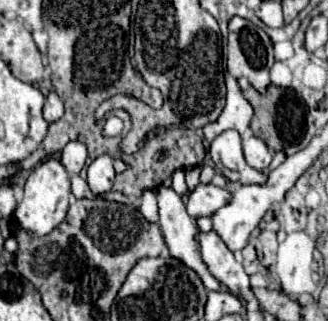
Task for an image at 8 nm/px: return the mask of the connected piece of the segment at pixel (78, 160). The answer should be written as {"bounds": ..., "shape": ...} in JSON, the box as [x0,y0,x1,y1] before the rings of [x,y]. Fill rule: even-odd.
{"bounds":[62,141,88,175],"shape":[[[70,141],[64,149],[62,149],[62,165],[68,169],[70,175],[76,175],[80,173],[80,169],[84,167],[88,159],[88,151],[86,151],[86,145],[80,143],[80,141]]]}

